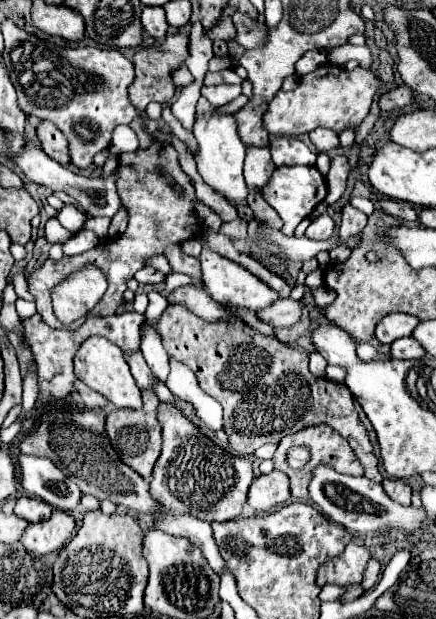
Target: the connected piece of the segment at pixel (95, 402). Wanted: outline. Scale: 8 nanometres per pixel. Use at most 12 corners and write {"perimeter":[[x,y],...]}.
{"perimeter":[[76,379],[74,391],[86,407],[106,407],[102,395]]}

